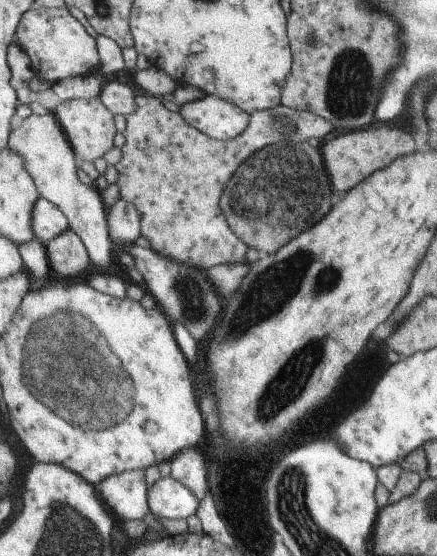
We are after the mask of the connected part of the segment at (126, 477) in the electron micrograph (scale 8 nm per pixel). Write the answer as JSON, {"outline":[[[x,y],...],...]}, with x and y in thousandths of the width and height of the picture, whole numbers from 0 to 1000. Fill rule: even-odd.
{"outline":[[[332,845],[259,853],[240,867],[222,871],[220,878],[277,944],[291,935],[332,935],[341,953],[364,957],[364,969],[389,964],[378,946],[346,928]]]}

